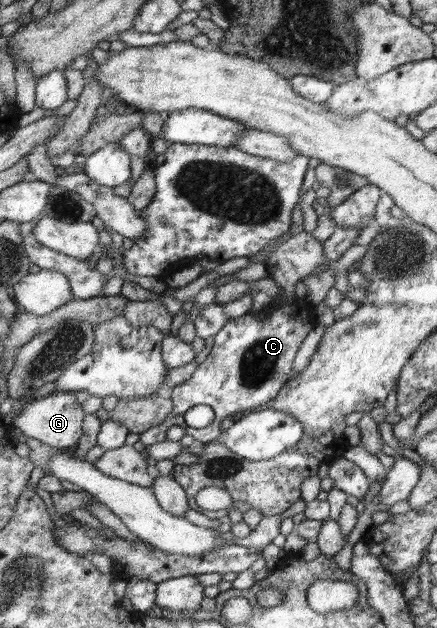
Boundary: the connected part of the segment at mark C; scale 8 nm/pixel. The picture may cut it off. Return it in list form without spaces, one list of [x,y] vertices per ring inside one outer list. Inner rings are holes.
[[[296,301],[290,304],[290,307],[270,304],[258,313],[230,318],[214,336],[212,350],[204,362],[198,365],[192,377],[172,388],[171,414],[156,427],[156,431],[150,429],[139,434],[140,443],[147,446],[164,441],[166,429],[172,425],[183,427],[186,434],[192,435],[200,444],[221,442],[220,437],[225,432],[221,429],[221,423],[225,417],[259,409],[279,394],[289,381],[288,374],[292,371],[296,352],[315,325],[316,315],[312,307],[304,301]],[[197,405],[210,405],[214,409],[215,418],[212,425],[204,429],[194,429],[186,425],[184,413]]]

